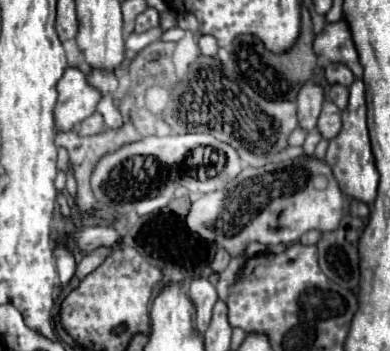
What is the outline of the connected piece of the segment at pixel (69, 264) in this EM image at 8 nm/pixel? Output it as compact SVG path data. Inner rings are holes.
M57 247L55 257L57 257L57 273L61 279L61 285L67 287L67 283L71 281L73 273L75 273L75 259L65 247Z

